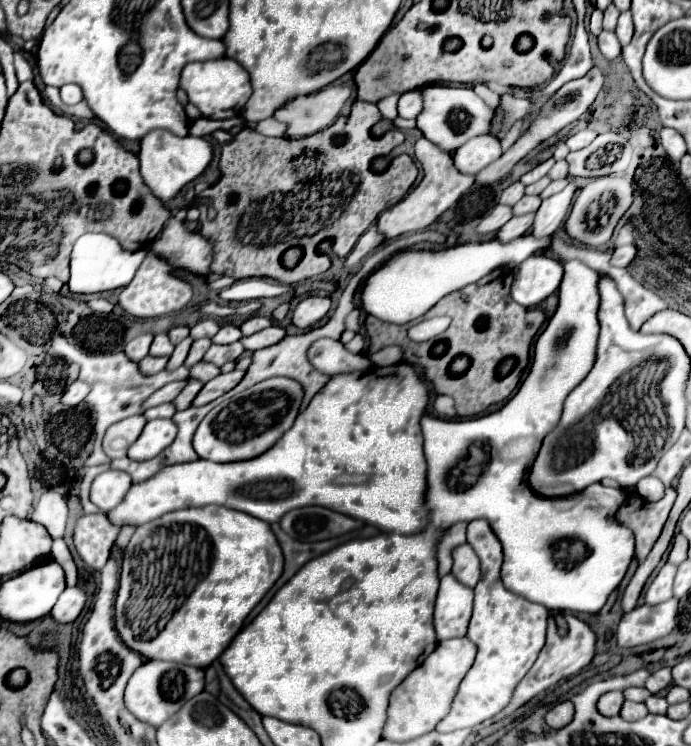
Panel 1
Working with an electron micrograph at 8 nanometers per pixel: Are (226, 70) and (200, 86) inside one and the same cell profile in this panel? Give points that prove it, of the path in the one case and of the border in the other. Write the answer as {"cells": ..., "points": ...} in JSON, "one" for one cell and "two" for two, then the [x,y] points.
{"cells":"one","points":[[213,72]]}

